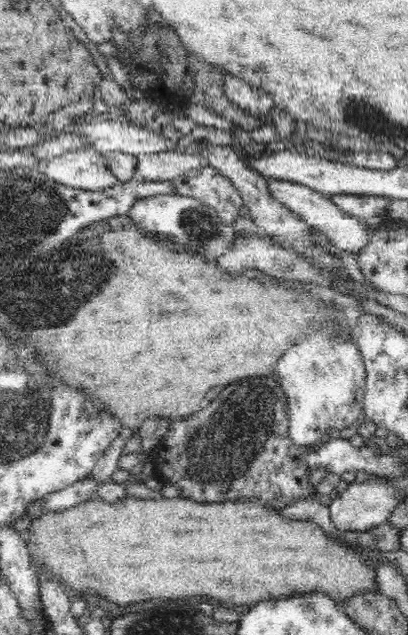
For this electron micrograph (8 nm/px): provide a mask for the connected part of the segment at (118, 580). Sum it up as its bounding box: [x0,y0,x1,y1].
[26,497,376,605]

